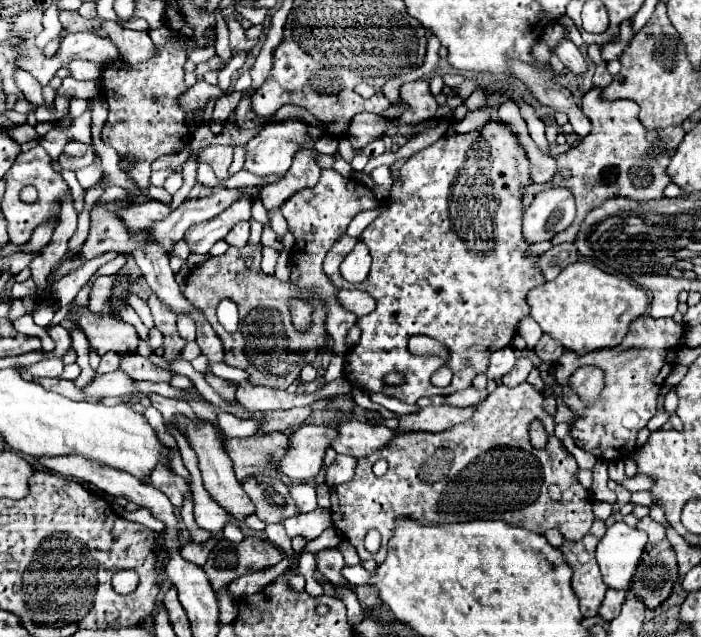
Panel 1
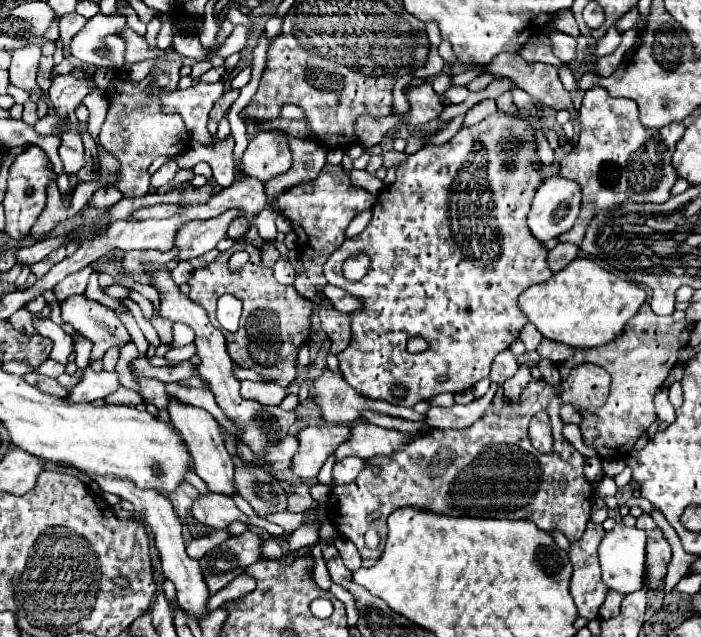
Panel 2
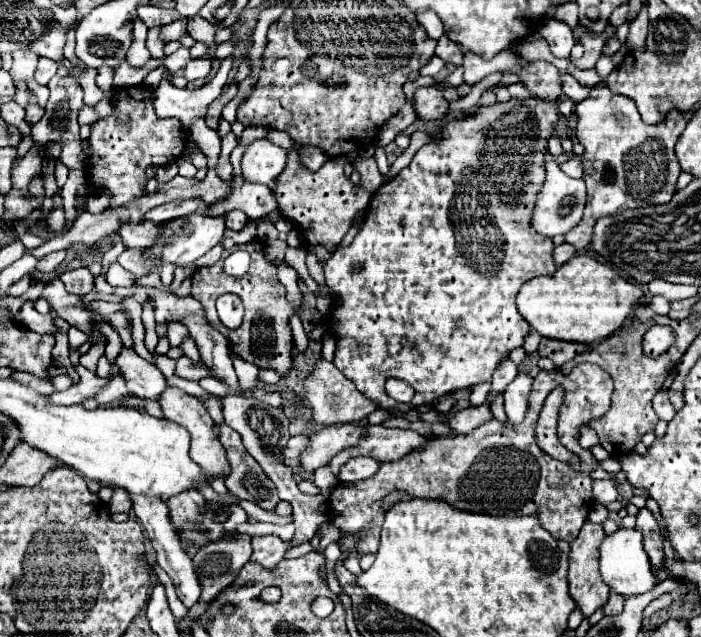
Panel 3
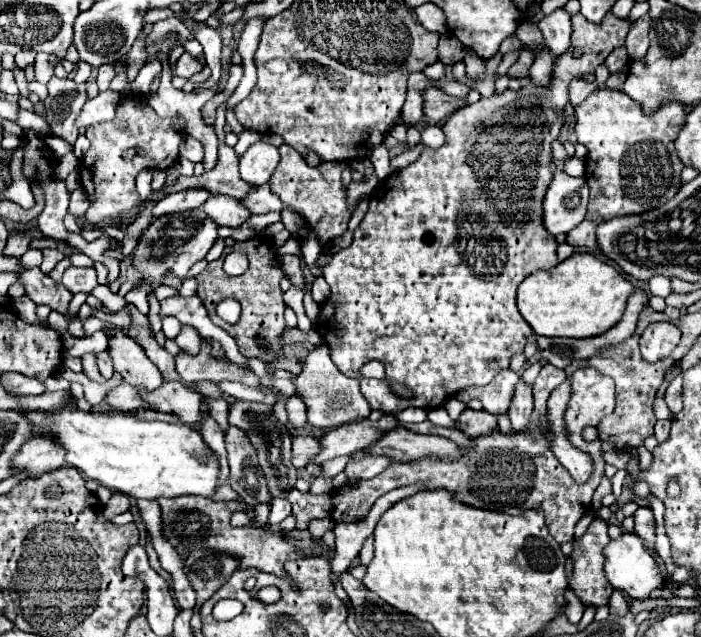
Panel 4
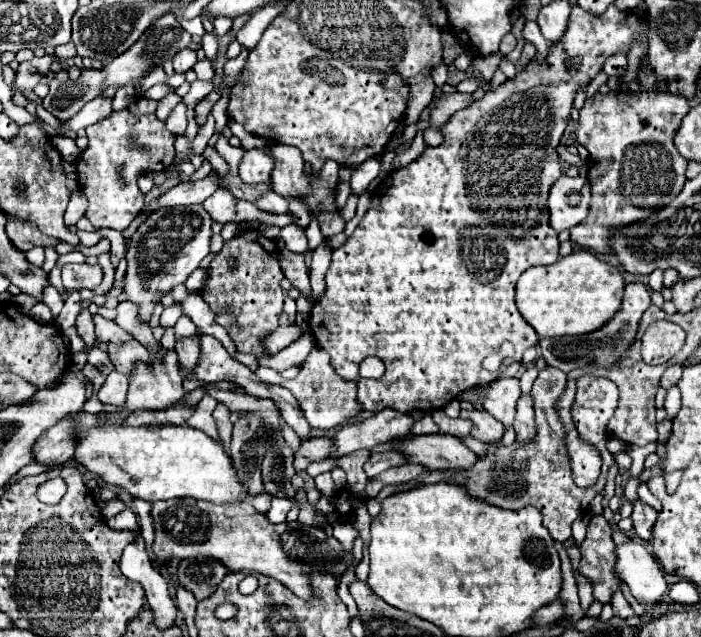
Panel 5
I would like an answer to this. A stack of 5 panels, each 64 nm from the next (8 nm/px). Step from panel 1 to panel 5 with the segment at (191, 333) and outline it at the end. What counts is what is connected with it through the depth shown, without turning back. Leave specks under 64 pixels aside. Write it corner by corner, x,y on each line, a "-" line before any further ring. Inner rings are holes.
174,302
174,304
170,304
170,306
164,308
164,312
162,312
162,316
160,316
160,324
162,324
164,328
174,326
180,316
182,316
182,304
180,304
180,302

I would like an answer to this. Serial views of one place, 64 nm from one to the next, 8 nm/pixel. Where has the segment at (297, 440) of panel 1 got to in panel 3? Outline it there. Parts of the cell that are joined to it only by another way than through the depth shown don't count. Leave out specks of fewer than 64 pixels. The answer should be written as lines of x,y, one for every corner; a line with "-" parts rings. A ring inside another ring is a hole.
342,424
342,426
328,426
320,432
310,434
310,446
302,454
300,462
306,472
314,472
320,466
326,466
338,452
360,444
364,432
370,424

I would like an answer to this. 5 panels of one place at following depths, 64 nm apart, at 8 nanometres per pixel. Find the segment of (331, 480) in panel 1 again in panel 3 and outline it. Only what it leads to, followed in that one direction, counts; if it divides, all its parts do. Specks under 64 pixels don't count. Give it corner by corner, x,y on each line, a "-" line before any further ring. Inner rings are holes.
356,456
356,458
348,460
344,464
344,468
340,470
340,482
352,484
352,482
358,482
358,480
366,480
366,478
376,474
380,464
382,464
380,460
372,460
372,458
366,458
366,456

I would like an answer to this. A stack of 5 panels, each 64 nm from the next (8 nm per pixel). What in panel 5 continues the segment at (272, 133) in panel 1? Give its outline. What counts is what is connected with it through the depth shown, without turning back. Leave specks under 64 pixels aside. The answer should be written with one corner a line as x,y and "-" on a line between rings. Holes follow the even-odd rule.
246,150
242,162
240,162
240,180
246,184
260,184
270,182
270,172
274,168
274,160
270,152
262,150

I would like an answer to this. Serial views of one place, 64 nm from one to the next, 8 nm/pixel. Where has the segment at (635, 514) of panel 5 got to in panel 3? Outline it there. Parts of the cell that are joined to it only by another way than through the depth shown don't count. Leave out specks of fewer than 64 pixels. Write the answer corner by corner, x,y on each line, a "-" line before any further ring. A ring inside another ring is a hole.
640,508
638,516
636,516
636,530
642,532
642,536
644,536
644,548
652,562
652,568
658,570
660,564
664,562
664,552
662,552
662,542
660,542
660,526
648,508

